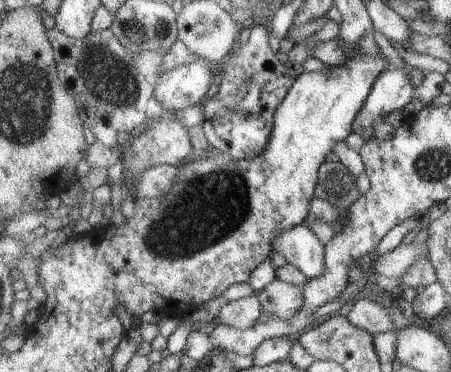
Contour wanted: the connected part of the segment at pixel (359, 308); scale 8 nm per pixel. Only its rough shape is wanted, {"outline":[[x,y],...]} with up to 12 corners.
{"outline":[[359,299],[347,315],[372,335],[396,330],[378,302]]}

